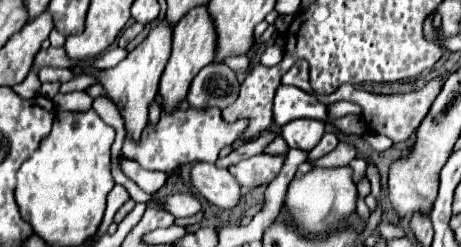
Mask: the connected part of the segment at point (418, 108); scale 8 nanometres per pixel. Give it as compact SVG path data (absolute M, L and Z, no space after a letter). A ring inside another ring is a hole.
M442 76L430 80L422 90L408 92L408 94L372 94L372 92L366 92L366 90L358 90L352 84L342 84L334 94L316 96L316 98L322 100L322 104L332 104L332 102L338 102L338 100L348 100L348 102L358 104L362 108L362 118L366 120L368 128L374 128L376 134L388 136L394 144L402 144L414 134L414 130L418 128L418 124L422 122L422 118L430 110L432 100L438 96L440 88L442 88Z

